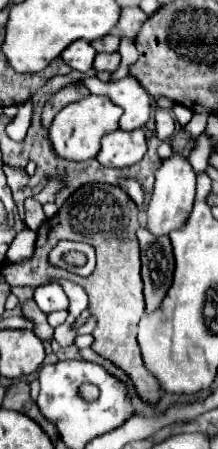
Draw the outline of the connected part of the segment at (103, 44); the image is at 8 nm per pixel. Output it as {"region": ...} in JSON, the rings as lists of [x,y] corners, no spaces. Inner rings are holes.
{"region":[[[110,33],[110,35],[106,35],[104,39],[94,39],[92,41],[92,47],[100,53],[100,51],[104,51],[104,53],[114,53],[114,51],[118,51],[118,43],[120,43],[120,37],[118,35],[114,35],[114,33]]]}

